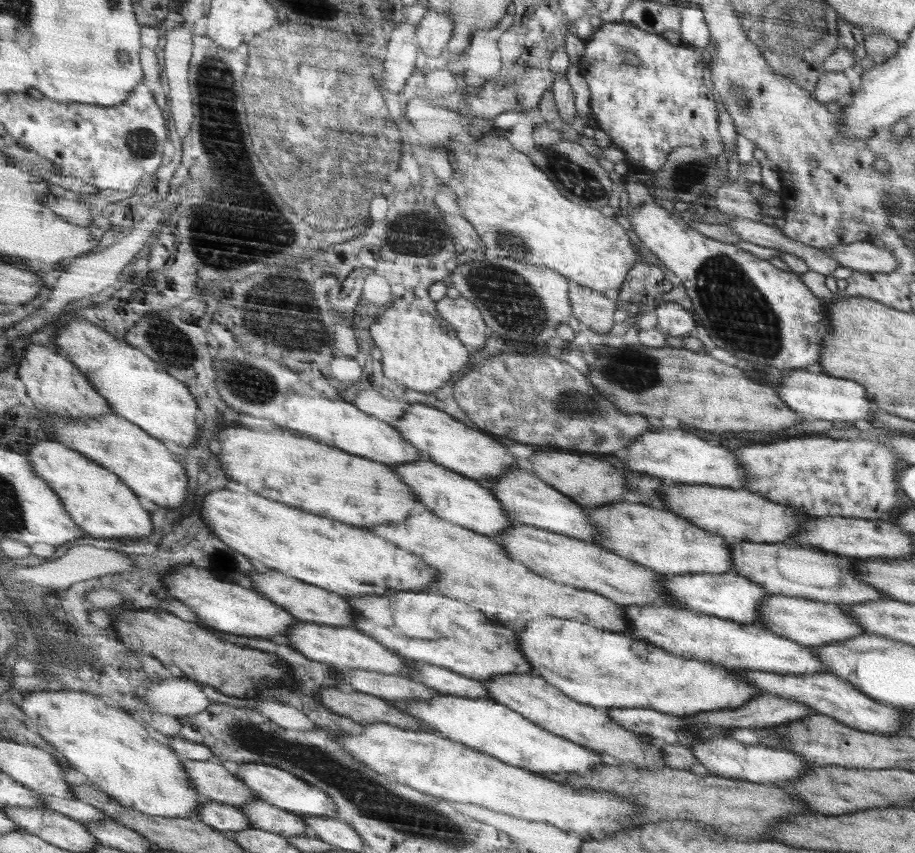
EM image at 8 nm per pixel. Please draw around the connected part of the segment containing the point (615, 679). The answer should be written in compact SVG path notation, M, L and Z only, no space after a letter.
M542 617L534 619L520 634L522 652L530 658L533 665L532 675L541 676L566 696L596 708L654 708L660 712L686 717L697 715L698 712L734 710L761 695L760 689L750 681L740 677L737 669L728 668L700 659L686 659L665 648L646 644L635 639L627 632L614 632L596 628L581 621Z

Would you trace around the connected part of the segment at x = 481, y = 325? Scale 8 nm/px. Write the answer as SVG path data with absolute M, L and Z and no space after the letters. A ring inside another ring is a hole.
M448 296L436 302L438 312L445 317L457 336L476 352L479 352L490 335L481 312L464 297L452 299Z

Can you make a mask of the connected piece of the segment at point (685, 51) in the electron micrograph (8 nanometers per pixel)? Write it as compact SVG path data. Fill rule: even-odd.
M622 22L602 24L595 29L585 46L584 56L576 65L589 86L591 112L596 127L610 136L612 145L624 150L626 161L655 172L660 170L670 151L676 147L702 148L708 156L723 154L724 143L718 134L718 108L710 90L704 86L702 49L685 43L674 46L661 35ZM623 52L637 55L640 58L638 66L624 62Z

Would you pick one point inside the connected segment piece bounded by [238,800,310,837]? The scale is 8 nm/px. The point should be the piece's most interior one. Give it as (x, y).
(268, 817)

